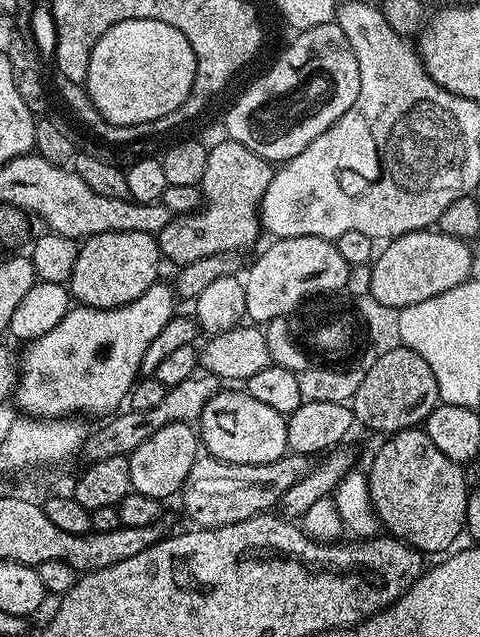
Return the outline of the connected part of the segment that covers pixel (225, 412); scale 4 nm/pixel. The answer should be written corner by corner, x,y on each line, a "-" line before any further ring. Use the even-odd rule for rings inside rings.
218,390
203,406
199,421
199,444
216,460
232,464
262,464
275,462
287,452
286,417
279,410
251,398
248,390
225,392

